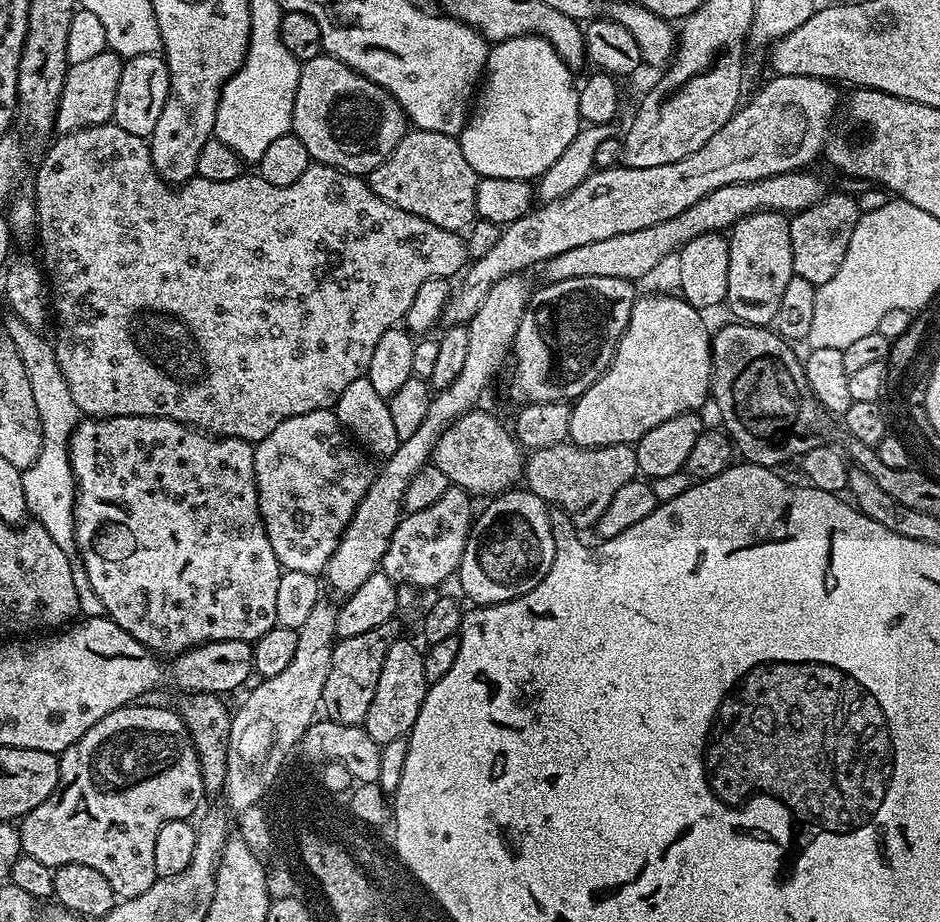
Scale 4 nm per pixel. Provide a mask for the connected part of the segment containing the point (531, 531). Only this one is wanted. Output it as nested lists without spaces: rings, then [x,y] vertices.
[[[516,491],[502,492],[499,496],[489,499],[485,503],[488,505],[485,506],[484,513],[475,517],[472,533],[468,536],[466,550],[462,554],[458,569],[460,588],[472,599],[473,605],[501,604],[518,598],[534,590],[534,586],[538,586],[538,582],[542,582],[546,574],[552,571],[552,563],[558,554],[558,543],[556,544],[556,536],[552,533],[552,520],[548,517],[549,505],[530,491]]]

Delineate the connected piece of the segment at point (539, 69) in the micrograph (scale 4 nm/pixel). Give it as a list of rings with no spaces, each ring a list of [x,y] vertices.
[[[515,36],[491,45],[486,79],[458,137],[462,154],[466,154],[466,162],[474,166],[477,177],[518,178],[532,182],[564,156],[564,151],[570,142],[574,142],[582,127],[578,110],[580,94],[577,81],[572,81],[572,76],[573,69],[556,53],[554,46],[540,36]]]

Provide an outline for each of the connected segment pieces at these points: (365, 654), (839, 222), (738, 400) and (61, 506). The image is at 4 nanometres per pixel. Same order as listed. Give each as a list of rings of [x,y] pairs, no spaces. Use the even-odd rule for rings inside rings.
[[[392,617],[380,626],[365,633],[356,634],[351,638],[337,641],[333,645],[330,671],[327,674],[326,685],[323,686],[321,707],[325,717],[340,725],[361,725],[370,704],[374,700],[374,690],[378,686],[382,663],[386,652],[396,639],[401,637],[400,624],[397,617]]]
[[[832,191],[814,206],[795,213],[788,221],[794,275],[806,278],[806,282],[817,286],[830,282],[838,266],[842,266],[842,258],[846,258],[846,246],[850,246],[850,237],[861,215],[855,195],[847,196],[844,192]]]
[[[731,322],[711,333],[712,342],[712,386],[711,399],[716,399],[720,411],[719,423],[732,440],[735,451],[740,452],[749,464],[766,466],[776,470],[788,459],[805,456],[814,446],[825,443],[824,419],[826,413],[814,398],[806,382],[803,363],[796,360],[796,352],[791,343],[779,332],[768,326]]]
[[[8,314],[8,317],[5,318],[2,332],[3,335],[7,336],[8,341],[12,343],[14,350],[18,350],[18,358],[22,358],[22,366],[26,366],[26,374],[30,378],[30,390],[34,393],[34,406],[38,406],[38,418],[42,422],[42,448],[38,458],[34,458],[34,462],[30,467],[22,471],[22,494],[26,498],[28,514],[35,523],[44,527],[46,534],[50,534],[50,538],[54,538],[54,542],[58,542],[58,546],[62,546],[62,554],[72,558],[77,555],[76,535],[74,534],[76,484],[72,477],[68,443],[73,430],[76,429],[76,425],[82,419],[82,413],[74,402],[74,398],[70,394],[70,386],[66,386],[64,375],[56,362],[55,347],[49,341],[47,344],[39,336],[41,333],[37,329],[21,322],[15,314]]]

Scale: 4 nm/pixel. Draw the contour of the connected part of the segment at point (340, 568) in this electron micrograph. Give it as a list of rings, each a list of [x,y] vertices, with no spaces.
[[[520,274],[507,276],[490,286],[490,294],[482,298],[482,306],[478,306],[478,310],[466,325],[470,334],[470,347],[458,378],[454,378],[450,386],[439,389],[433,395],[430,410],[426,410],[422,426],[418,426],[418,431],[411,438],[401,440],[400,448],[383,461],[384,469],[375,473],[370,490],[366,490],[362,502],[358,502],[354,518],[346,526],[330,562],[323,571],[323,575],[328,576],[329,586],[340,598],[346,598],[351,592],[358,590],[358,586],[362,586],[366,578],[378,571],[380,559],[386,554],[390,538],[400,521],[410,478],[414,478],[414,474],[418,474],[418,470],[422,470],[425,464],[429,463],[434,446],[445,430],[462,414],[471,412],[481,403],[480,399],[483,398],[484,391],[491,386],[496,371],[507,356],[509,359],[516,343],[518,322],[522,322],[522,314],[528,309],[530,299],[530,287],[528,288],[524,279]]]

